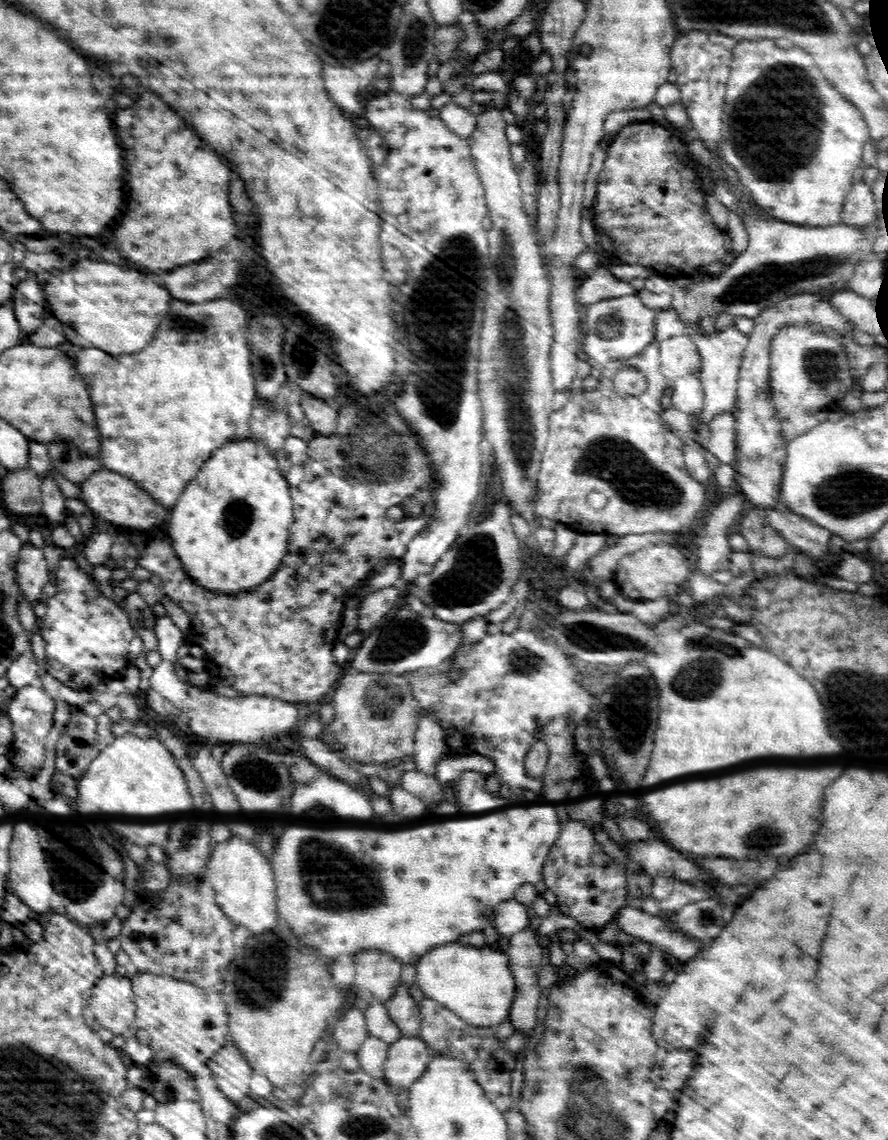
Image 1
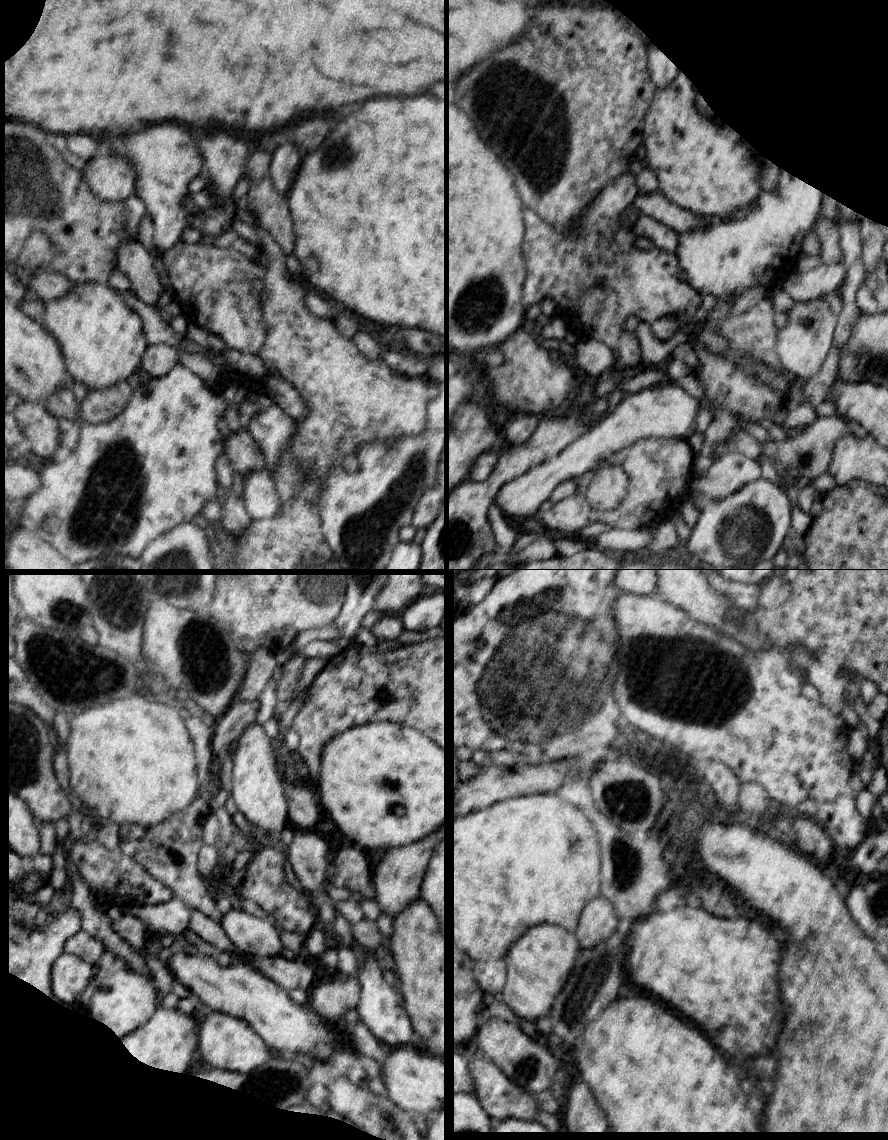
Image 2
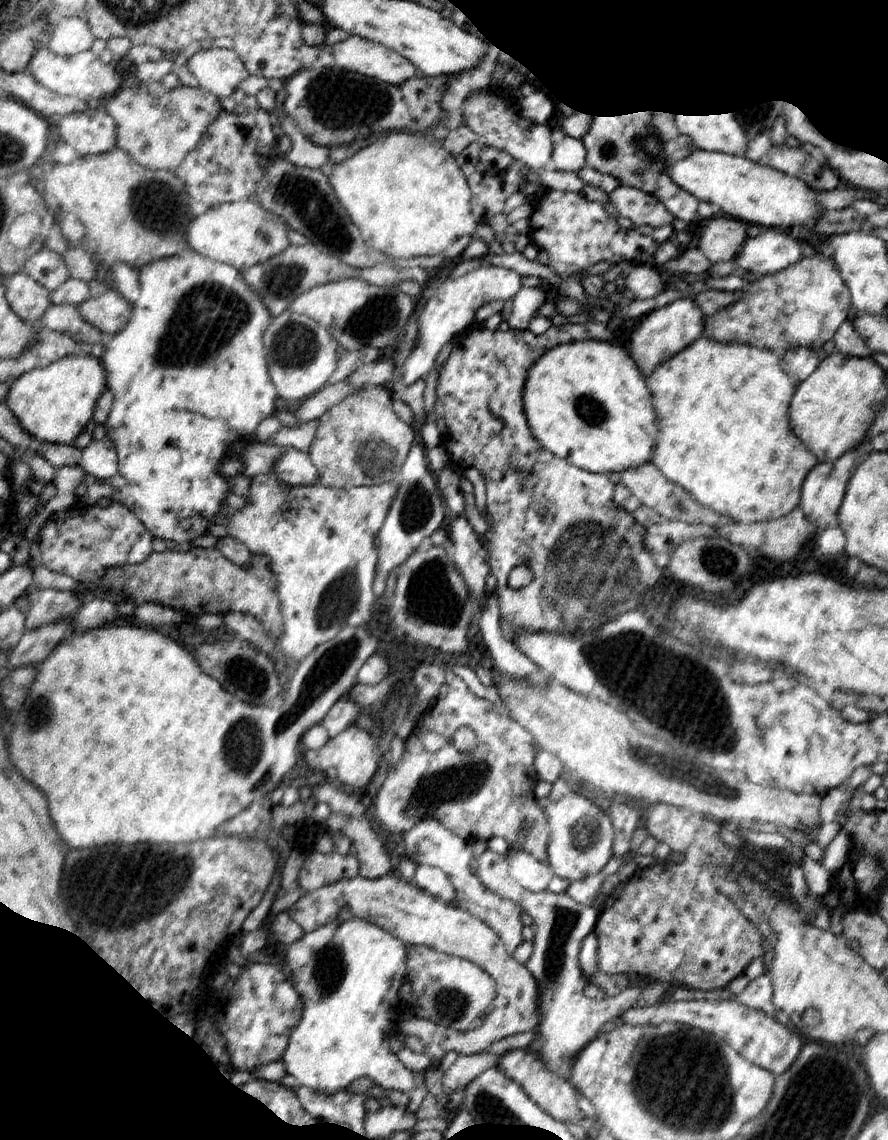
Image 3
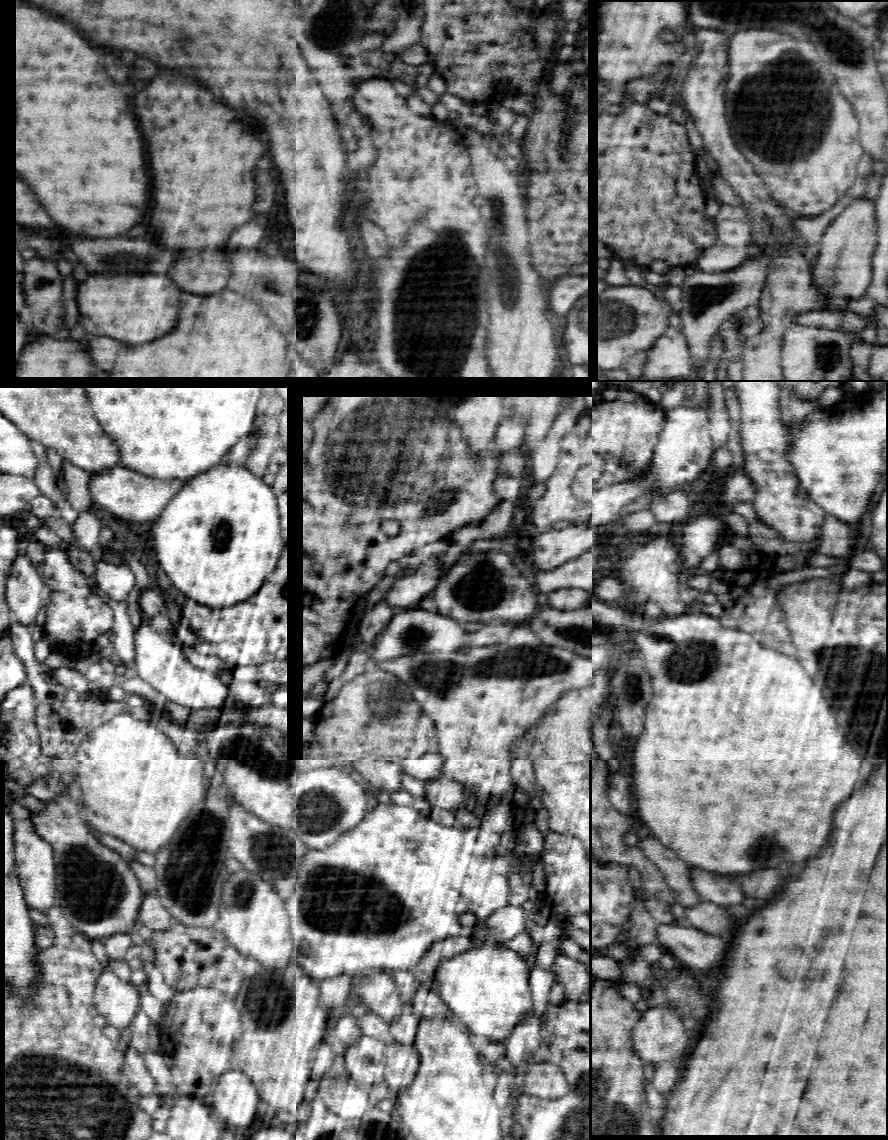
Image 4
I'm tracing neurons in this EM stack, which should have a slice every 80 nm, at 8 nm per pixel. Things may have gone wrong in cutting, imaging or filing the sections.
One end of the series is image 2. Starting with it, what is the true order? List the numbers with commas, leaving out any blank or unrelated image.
2, 4, 3, 1

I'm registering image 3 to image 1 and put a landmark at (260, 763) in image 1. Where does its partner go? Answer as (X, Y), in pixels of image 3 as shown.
(380, 324)

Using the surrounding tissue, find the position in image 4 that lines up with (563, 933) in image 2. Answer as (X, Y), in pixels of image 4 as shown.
(174, 304)

